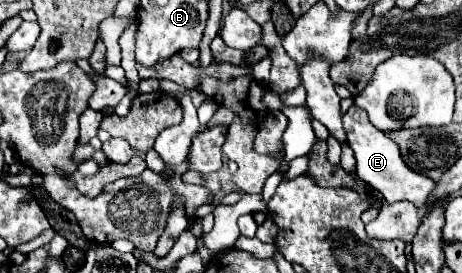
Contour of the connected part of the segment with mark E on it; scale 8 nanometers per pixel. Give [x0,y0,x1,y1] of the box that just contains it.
[343,104,435,208]

